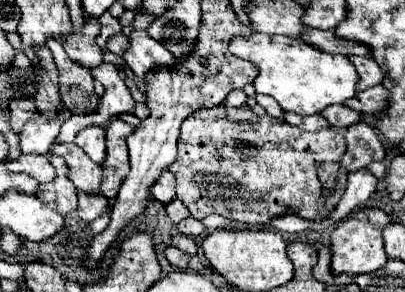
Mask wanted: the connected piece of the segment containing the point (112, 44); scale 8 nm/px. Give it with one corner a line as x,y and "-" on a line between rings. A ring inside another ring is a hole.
118,33
118,35
114,35
114,37
108,41
108,49
110,49
112,53
116,53
116,55
122,55
126,47
128,47
128,37
126,37
124,33

